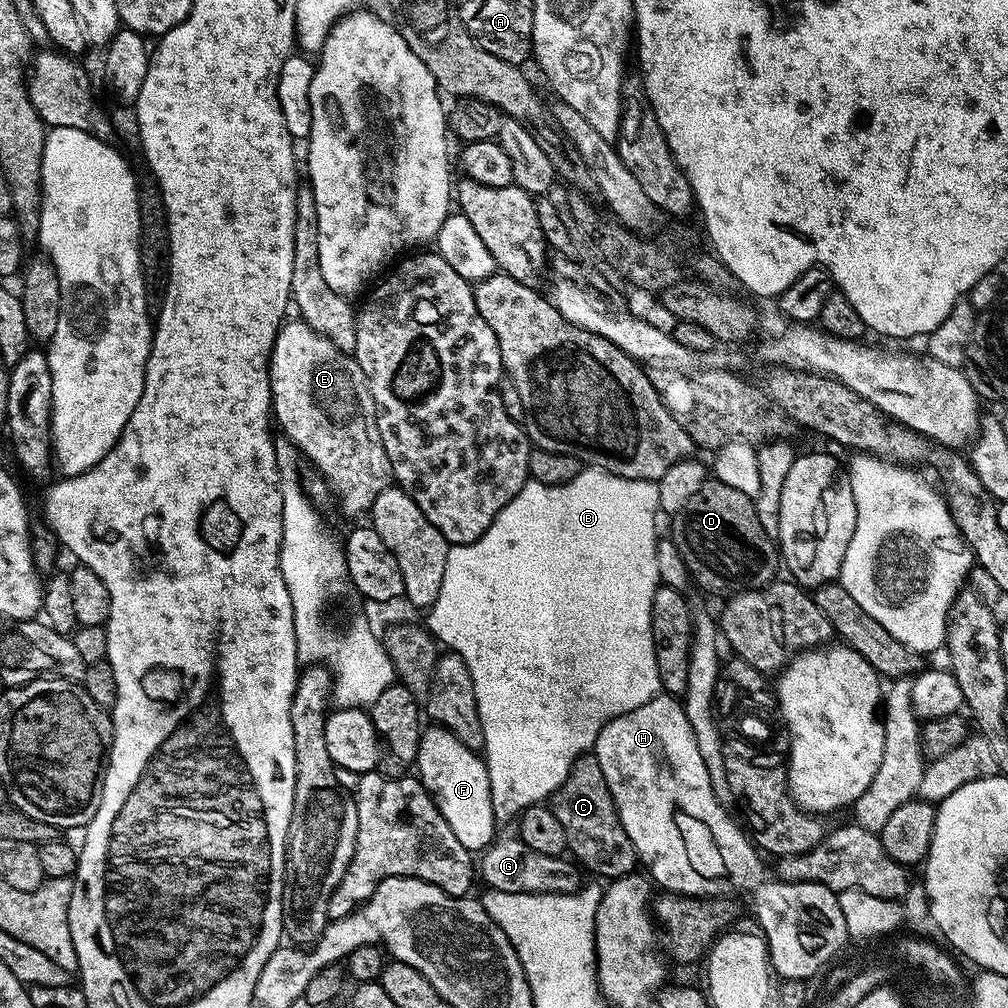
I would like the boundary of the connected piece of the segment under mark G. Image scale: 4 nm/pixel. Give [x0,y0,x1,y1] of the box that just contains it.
[478,838,582,894]

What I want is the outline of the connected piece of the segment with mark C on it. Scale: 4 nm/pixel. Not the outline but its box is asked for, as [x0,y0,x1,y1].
[550,754,637,880]

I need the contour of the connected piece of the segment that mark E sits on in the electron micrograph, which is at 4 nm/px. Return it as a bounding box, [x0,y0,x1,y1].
[268,318,393,516]

